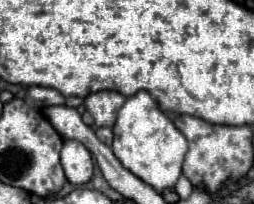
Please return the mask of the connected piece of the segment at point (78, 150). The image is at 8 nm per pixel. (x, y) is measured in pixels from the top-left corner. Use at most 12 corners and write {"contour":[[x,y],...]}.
{"contour":[[64,141],[60,163],[72,185],[86,185],[94,173],[82,143]]}

